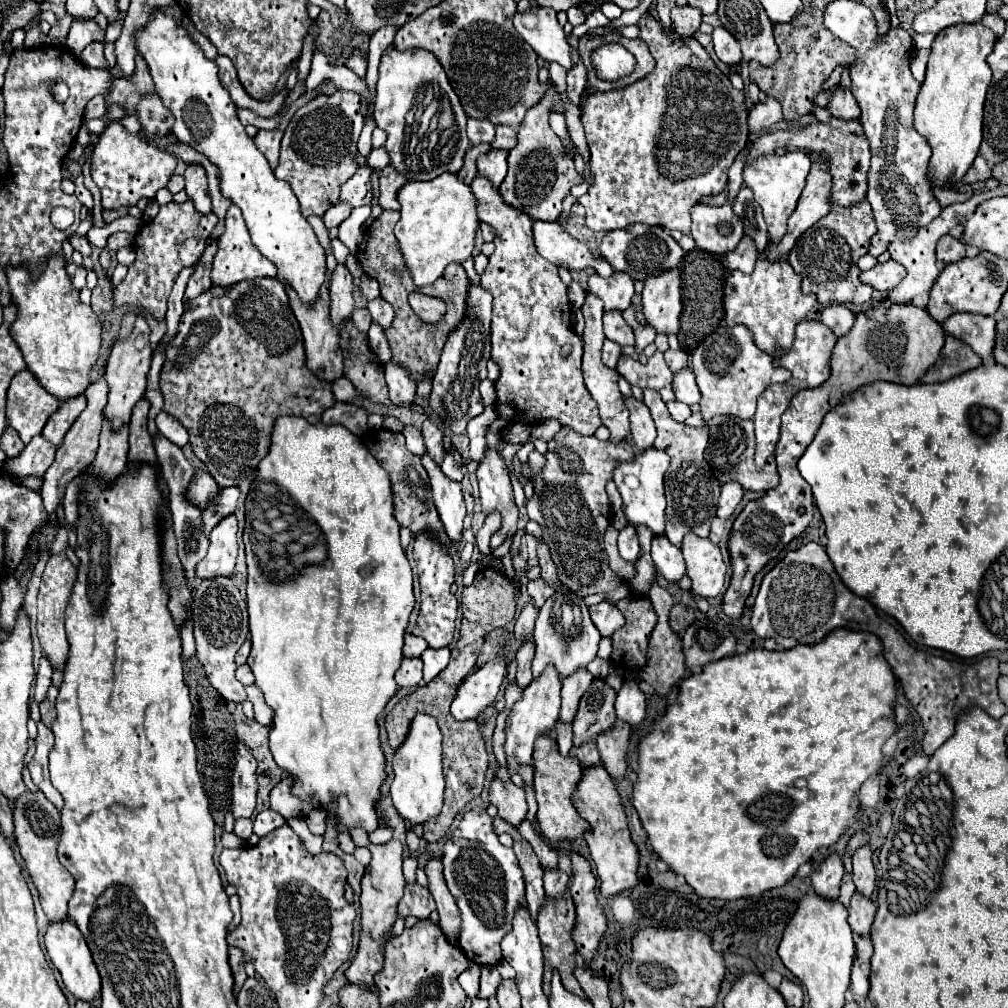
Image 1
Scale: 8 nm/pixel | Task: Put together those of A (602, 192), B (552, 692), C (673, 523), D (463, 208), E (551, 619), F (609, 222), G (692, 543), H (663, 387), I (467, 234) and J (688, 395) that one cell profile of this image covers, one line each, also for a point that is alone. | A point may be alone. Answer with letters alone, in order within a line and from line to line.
A F
B
C
D I
E
G
H
J

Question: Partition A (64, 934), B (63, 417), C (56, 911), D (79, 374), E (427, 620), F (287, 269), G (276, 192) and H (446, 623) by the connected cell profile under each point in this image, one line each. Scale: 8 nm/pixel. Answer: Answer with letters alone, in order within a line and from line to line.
A
B
C
D
E H
F G

